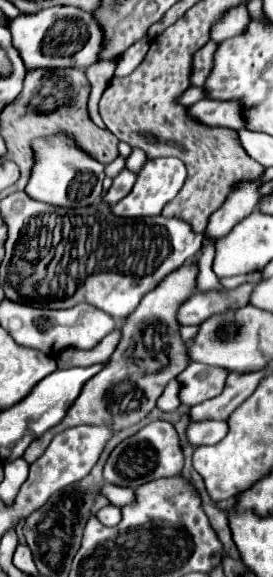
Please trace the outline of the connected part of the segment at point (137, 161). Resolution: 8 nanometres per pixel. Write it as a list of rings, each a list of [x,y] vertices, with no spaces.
[[[134,150],[134,152],[126,158],[126,168],[128,168],[128,170],[132,170],[132,172],[136,174],[136,172],[144,166],[142,162],[146,162],[146,154],[144,154],[144,152],[136,152],[136,150]]]

